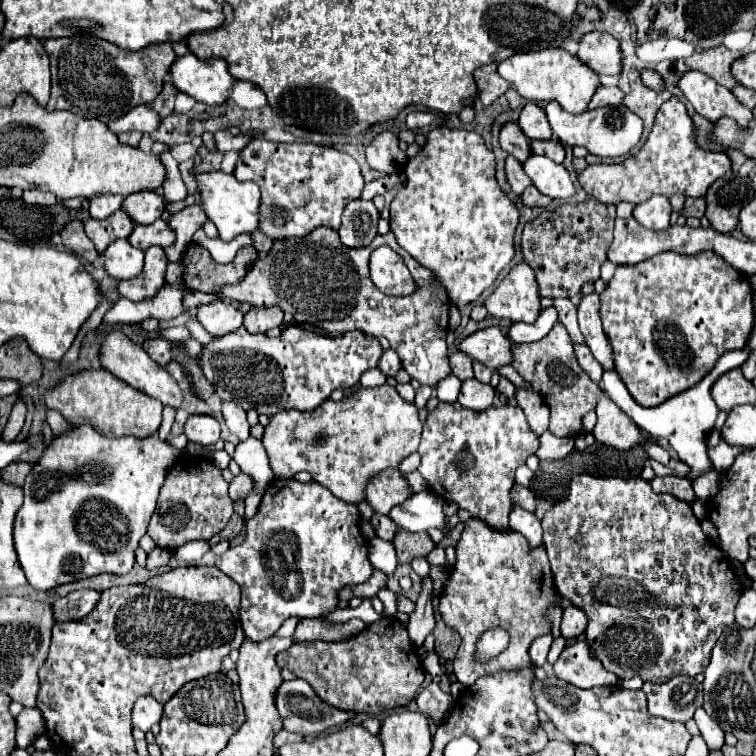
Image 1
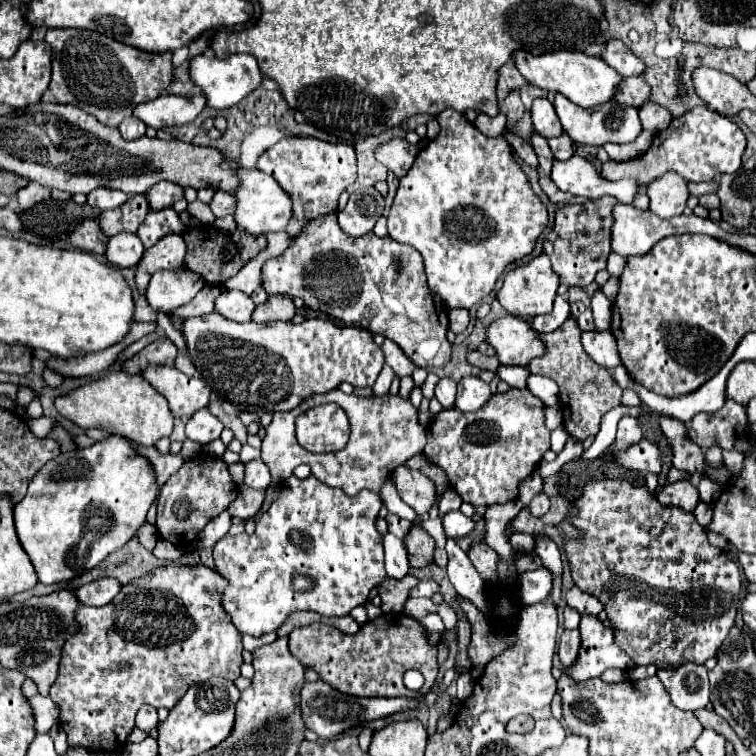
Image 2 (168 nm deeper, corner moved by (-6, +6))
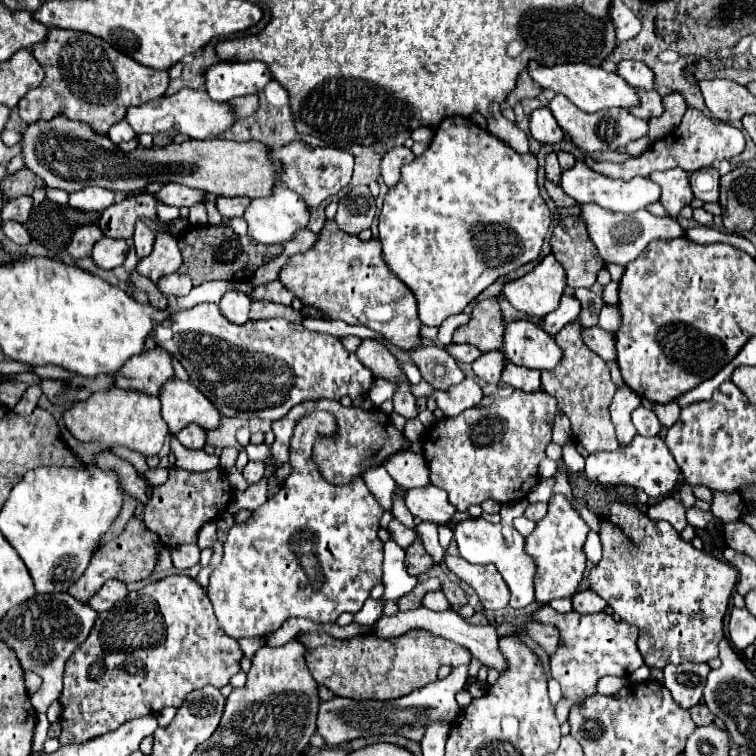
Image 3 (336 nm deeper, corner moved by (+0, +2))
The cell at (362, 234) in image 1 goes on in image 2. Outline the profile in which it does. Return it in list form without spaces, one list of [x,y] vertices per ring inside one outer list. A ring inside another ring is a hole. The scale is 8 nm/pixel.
[[[374,187],[356,189],[342,211],[338,211],[338,223],[344,233],[358,237],[372,231],[374,223],[384,211],[384,197]]]

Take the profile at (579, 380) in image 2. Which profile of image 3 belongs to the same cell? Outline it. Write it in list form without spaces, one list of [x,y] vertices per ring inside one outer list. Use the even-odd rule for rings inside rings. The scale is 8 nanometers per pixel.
[[[574,321],[564,325],[564,329],[556,333],[556,343],[562,349],[562,359],[554,369],[542,371],[542,389],[558,401],[558,411],[562,411],[570,419],[576,443],[580,443],[588,453],[612,451],[618,447],[618,439],[610,421],[608,405],[616,393],[616,387],[610,379],[608,365],[600,357],[596,357],[596,353],[584,349],[580,331],[580,323]]]

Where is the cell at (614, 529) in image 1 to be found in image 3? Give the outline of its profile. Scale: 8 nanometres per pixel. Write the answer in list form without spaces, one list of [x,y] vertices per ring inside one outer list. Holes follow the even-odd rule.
[[[606,503],[606,513],[600,517],[600,541],[604,553],[600,563],[588,573],[588,589],[600,595],[620,619],[638,627],[638,651],[648,667],[662,669],[668,663],[680,665],[686,661],[706,663],[718,657],[718,643],[724,637],[724,615],[736,585],[736,569],[698,551],[666,521],[648,521],[648,515],[632,503]]]

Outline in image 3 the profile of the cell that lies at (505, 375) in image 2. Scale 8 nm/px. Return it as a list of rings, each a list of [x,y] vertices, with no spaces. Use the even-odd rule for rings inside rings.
[[[508,363],[502,371],[500,385],[508,385],[508,387],[514,387],[520,391],[538,391],[540,389],[540,371]]]

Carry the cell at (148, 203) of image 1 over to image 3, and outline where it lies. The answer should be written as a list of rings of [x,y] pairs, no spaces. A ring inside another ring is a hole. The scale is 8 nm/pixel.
[[[180,183],[164,185],[154,197],[156,197],[156,201],[160,201],[164,205],[174,205],[174,207],[192,207],[194,203],[204,199],[204,195],[200,191],[180,185]]]

